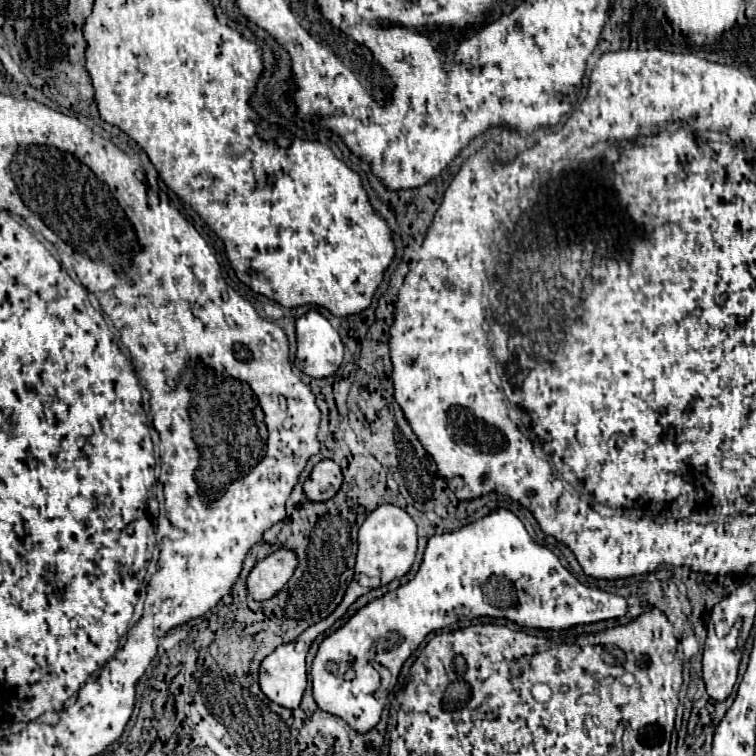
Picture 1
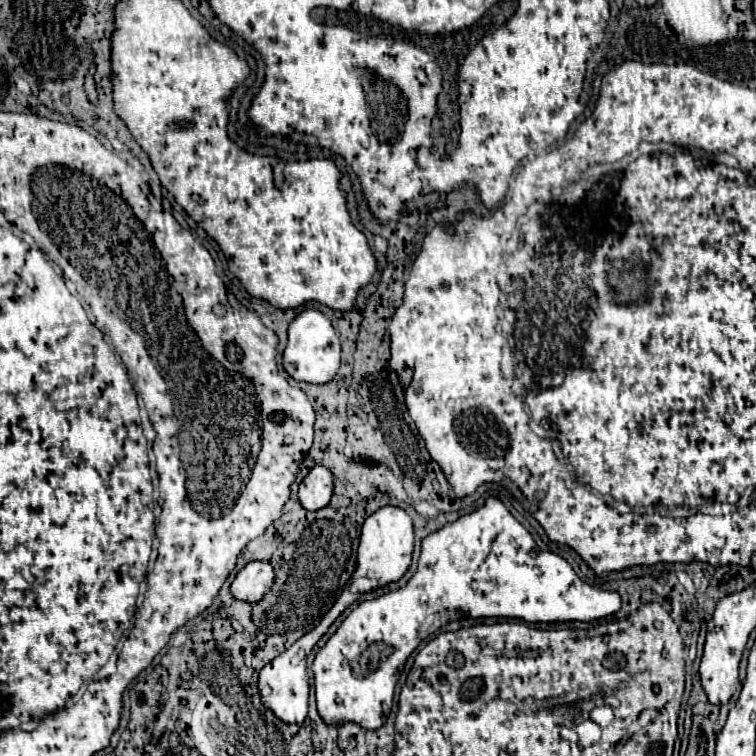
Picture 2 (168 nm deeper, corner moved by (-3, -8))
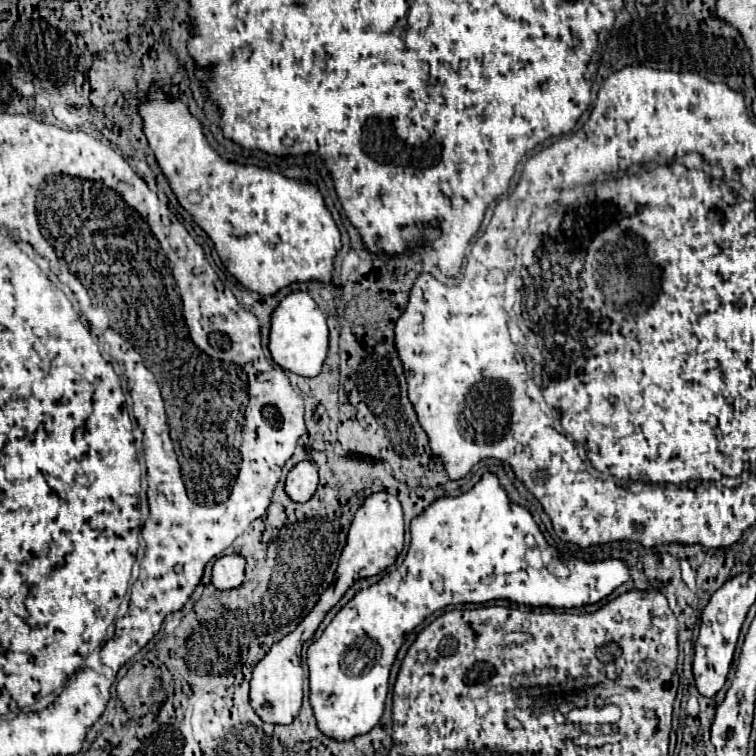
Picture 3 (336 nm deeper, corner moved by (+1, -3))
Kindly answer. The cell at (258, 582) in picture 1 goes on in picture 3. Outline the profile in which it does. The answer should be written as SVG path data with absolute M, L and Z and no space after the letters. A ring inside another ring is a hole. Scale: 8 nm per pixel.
M223 555L215 561L211 583L217 589L233 589L243 583L245 575L245 559L241 555Z

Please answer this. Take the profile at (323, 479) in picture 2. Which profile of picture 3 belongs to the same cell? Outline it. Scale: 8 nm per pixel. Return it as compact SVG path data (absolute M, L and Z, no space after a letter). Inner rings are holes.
M301 461L289 471L285 481L285 493L297 503L305 503L315 493L317 481L317 467L311 461Z

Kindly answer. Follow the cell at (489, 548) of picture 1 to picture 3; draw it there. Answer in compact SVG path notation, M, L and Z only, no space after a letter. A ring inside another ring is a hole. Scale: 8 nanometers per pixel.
M485 473L473 489L459 497L437 497L421 515L417 515L411 521L411 545L407 551L407 557L403 563L395 569L385 573L375 585L361 589L355 593L355 597L333 617L333 621L327 625L323 635L313 641L307 649L307 665L309 665L309 683L311 683L311 707L317 719L319 731L335 741L349 741L355 735L363 735L371 731L385 707L387 697L387 681L389 671L395 661L395 655L399 647L405 641L405 635L411 633L419 623L423 623L425 617L433 615L435 611L457 605L457 603L485 603L493 599L509 599L523 605L533 607L559 607L559 609L571 609L571 607L583 607L597 603L611 595L619 585L623 585L629 579L629 565L623 559L607 559L607 561L575 561L571 565L569 579L553 577L547 567L533 569L525 563L523 555L523 537L531 533L541 549L547 547L537 523L533 521L533 515L513 503L503 487L499 487L499 477L493 473ZM523 569L525 569L525 581L523 581ZM435 583L441 583L443 589L437 591ZM381 647L381 655L379 655Z

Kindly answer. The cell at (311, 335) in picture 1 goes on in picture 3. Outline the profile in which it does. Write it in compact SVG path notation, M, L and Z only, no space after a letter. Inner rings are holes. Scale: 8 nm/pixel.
M291 291L289 295L285 295L271 315L271 331L269 331L271 359L285 371L303 377L315 377L319 375L321 365L327 357L327 345L329 345L329 329L325 315L317 307L317 303L305 291Z

